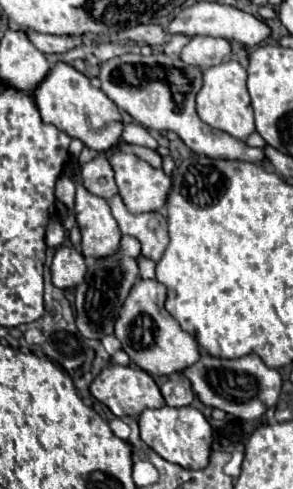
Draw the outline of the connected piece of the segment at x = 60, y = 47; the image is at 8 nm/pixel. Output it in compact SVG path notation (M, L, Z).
M26 29L30 41L42 51L42 53L64 53L76 45L82 43L82 37L60 37L60 35L42 35L36 31Z

